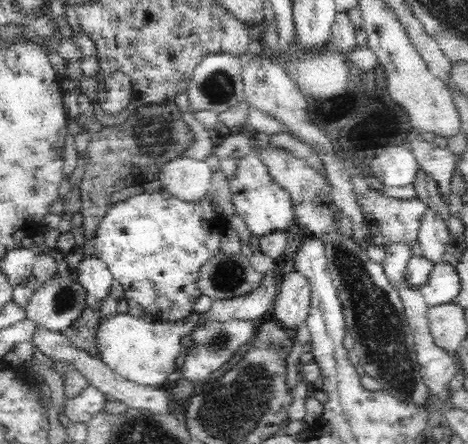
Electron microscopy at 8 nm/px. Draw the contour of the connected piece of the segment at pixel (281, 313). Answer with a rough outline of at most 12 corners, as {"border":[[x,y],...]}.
{"border":[[285,274],[273,318],[293,333],[308,319],[311,282]]}

